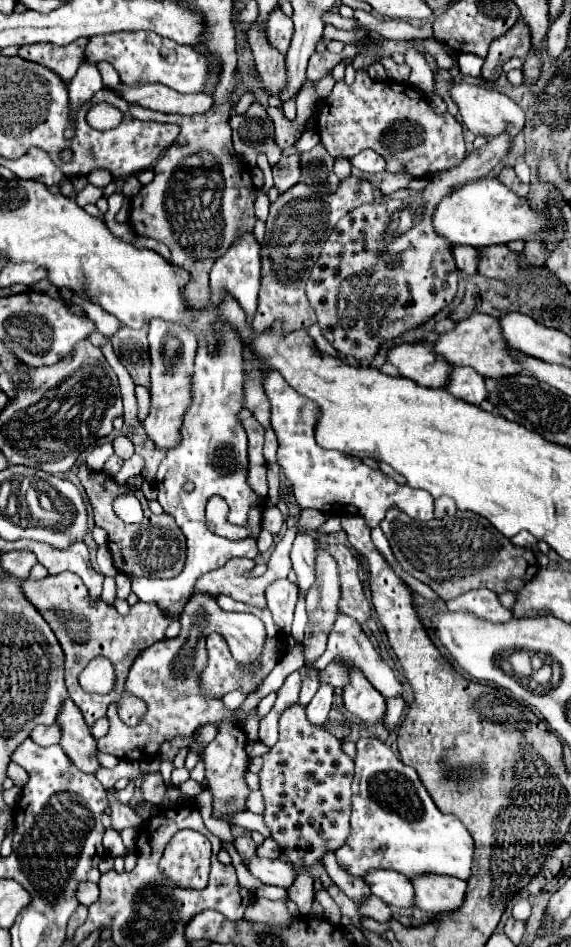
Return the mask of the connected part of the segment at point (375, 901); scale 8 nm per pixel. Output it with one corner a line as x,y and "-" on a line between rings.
367,896
367,902
363,902
357,908
357,914
363,918
373,918
377,922
387,922
391,920
391,910
387,904
383,904
383,900
379,900
377,896

